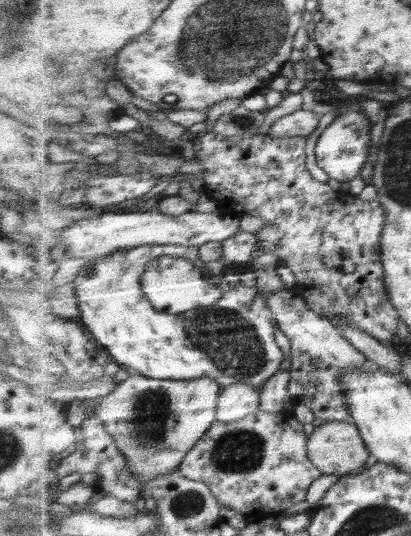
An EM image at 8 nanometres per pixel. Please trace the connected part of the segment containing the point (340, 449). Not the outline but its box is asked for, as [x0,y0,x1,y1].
[308,421,372,478]

